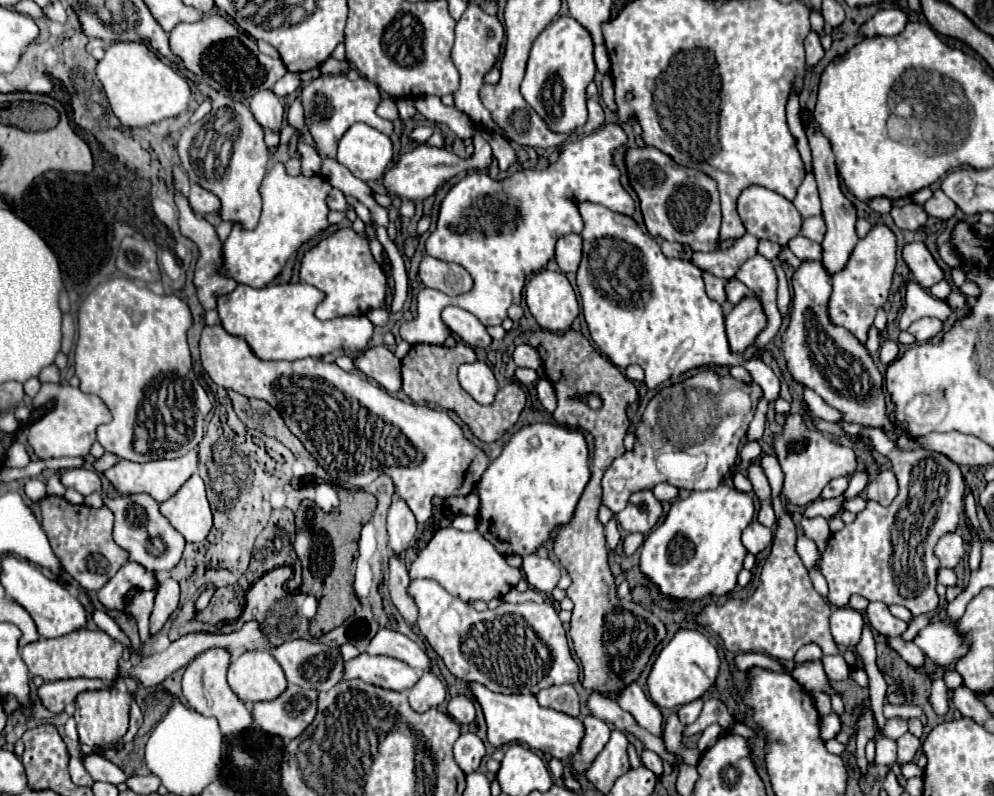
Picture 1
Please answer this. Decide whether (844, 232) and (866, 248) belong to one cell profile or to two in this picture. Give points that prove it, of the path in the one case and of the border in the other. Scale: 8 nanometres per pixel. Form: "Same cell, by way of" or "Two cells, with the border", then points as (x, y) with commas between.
Two cells, with the border (831, 277), (838, 272), (844, 271), (860, 237)

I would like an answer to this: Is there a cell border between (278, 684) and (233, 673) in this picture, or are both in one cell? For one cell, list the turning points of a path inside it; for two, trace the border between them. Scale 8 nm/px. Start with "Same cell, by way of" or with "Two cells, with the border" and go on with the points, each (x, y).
Same cell, by way of (253, 681)

